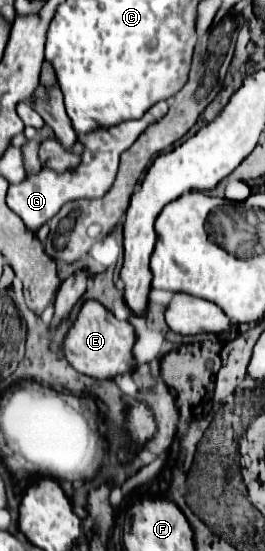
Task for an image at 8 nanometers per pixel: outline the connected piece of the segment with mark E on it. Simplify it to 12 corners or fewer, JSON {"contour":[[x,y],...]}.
{"contour":[[87,301],[63,351],[93,379],[137,369],[137,335]]}

